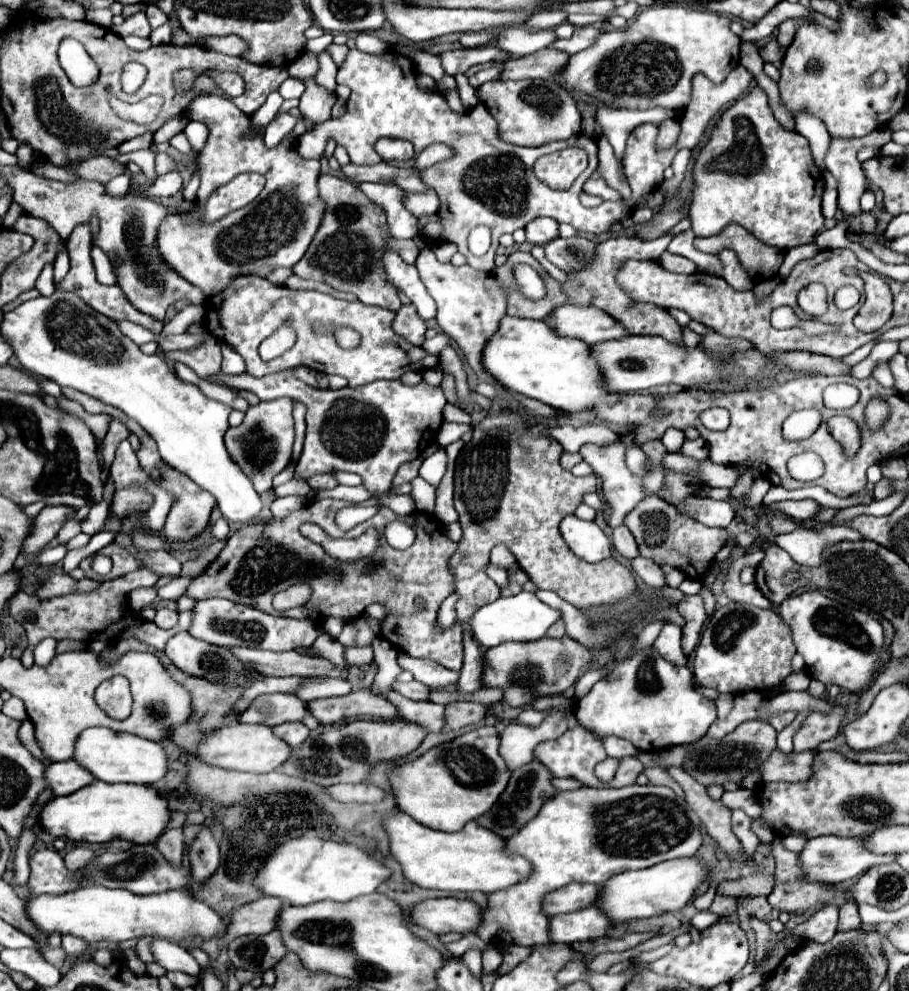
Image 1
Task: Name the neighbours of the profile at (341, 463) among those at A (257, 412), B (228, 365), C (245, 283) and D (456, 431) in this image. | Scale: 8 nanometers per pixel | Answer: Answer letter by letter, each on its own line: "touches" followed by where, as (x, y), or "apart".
A: touches (279, 398)
B: touches (232, 374)
C: touches (269, 374)
D: touches (438, 432)

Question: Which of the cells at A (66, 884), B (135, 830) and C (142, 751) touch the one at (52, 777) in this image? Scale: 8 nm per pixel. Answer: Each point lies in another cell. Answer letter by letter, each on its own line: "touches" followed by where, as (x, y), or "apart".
A: apart
B: touches (76, 790)
C: touches (84, 768)

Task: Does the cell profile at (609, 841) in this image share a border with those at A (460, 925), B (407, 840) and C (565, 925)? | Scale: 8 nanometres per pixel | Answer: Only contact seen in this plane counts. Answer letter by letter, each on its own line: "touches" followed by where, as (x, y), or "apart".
A: touches (480, 921)
B: touches (523, 878)
C: touches (547, 931)

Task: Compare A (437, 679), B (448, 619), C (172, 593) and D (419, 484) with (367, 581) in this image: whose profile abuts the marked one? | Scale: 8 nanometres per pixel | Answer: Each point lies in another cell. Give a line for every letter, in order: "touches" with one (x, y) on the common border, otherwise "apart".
A: touches (430, 660)
B: touches (436, 616)
C: touches (187, 586)
D: touches (424, 513)

